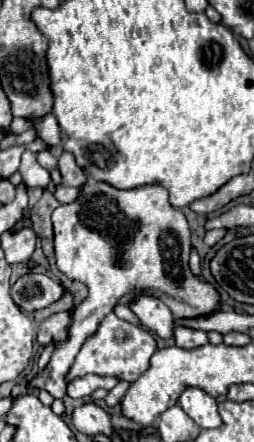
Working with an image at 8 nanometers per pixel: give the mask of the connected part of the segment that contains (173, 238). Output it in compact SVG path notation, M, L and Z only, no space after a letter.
M87 181L81 187L79 197L69 203L69 205L59 205L53 211L53 231L55 231L55 259L57 259L57 269L65 273L69 279L81 281L89 287L87 299L75 309L73 325L69 331L69 341L65 345L57 347L51 355L49 365L45 367L43 373L39 373L31 385L37 389L49 391L55 399L65 397L67 381L65 373L69 371L69 365L73 363L73 357L85 343L89 335L95 333L97 325L101 323L101 317L109 315L115 305L129 305L133 297L145 293L161 299L177 319L187 319L187 317L199 317L199 315L209 315L217 309L219 293L215 291L213 285L197 279L189 271L189 253L191 253L191 231L187 225L185 215L169 205L169 195L167 189L161 185L143 185L137 189L117 189L109 183L103 181Z

